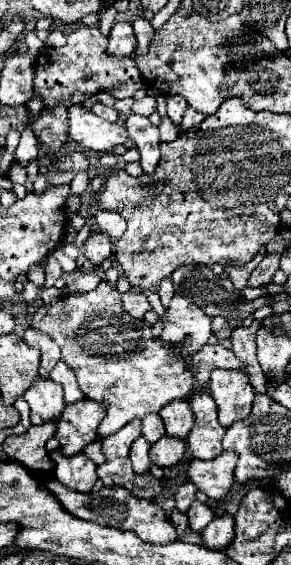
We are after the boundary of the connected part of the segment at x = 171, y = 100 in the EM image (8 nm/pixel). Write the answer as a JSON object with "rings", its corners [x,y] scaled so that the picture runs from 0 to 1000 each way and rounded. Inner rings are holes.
{"rings":[[[567,170],[567,181],[574,181],[574,205],[601,219],[622,219],[622,209],[629,209],[629,198],[643,191],[643,181],[622,170]]]}

